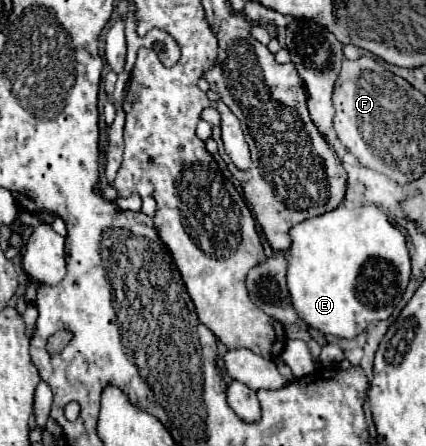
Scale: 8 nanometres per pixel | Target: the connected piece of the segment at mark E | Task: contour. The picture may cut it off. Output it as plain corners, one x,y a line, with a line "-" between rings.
338,205
336,209
324,213
324,215
316,215
312,219
306,219
298,225
292,227
290,231
292,235
292,247
290,247
290,257
288,257
288,289
290,289
290,297
294,303
294,309
298,311
298,315
302,315
302,321
308,327
314,327
318,331
322,331
324,335
334,335
334,337
344,337
344,339
352,339
356,335
360,335
362,331
366,331
366,327
374,321
382,321
388,319
394,311
394,307
398,305
398,301
402,299
406,285
410,281
410,255
408,255
408,245
406,245
406,237
402,231
398,231
390,221
388,215
378,209
376,205
364,205
364,207
354,207
348,209
344,205

